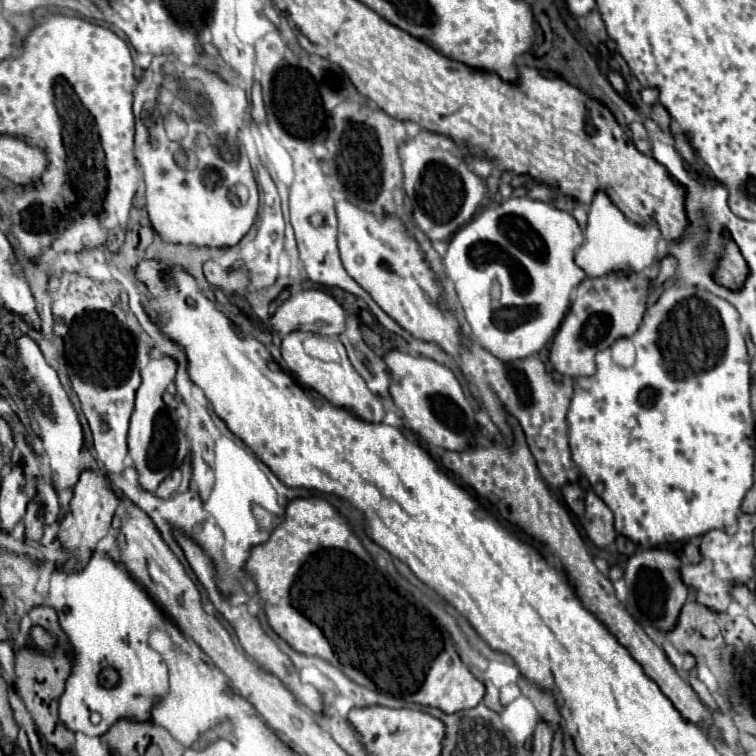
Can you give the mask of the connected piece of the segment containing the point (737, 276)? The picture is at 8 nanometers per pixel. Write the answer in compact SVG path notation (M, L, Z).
M729 241L727 249L725 249L725 257L719 261L719 269L715 273L715 279L721 285L735 289L743 283L745 275L747 275L747 265L745 265L741 253L735 249L735 245L731 245L731 241Z

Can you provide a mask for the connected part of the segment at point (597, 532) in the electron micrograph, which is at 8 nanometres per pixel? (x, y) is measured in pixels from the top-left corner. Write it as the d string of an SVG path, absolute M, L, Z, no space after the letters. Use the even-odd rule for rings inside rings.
M589 489L585 497L585 533L597 545L605 547L615 541L615 527L613 527L613 513L611 509Z

